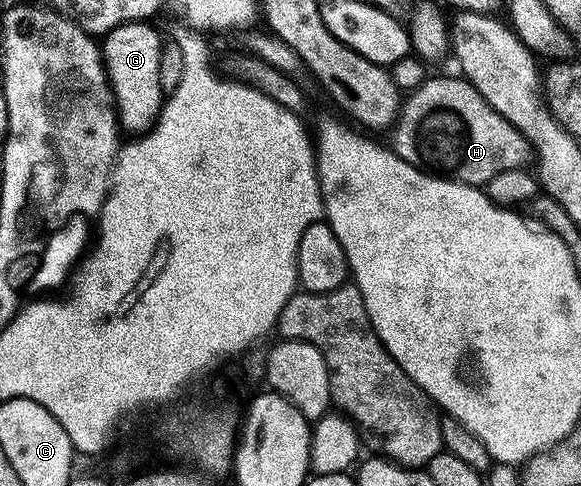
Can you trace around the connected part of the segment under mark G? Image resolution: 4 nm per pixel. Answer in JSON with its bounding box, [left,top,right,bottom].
[102,21,162,136]

